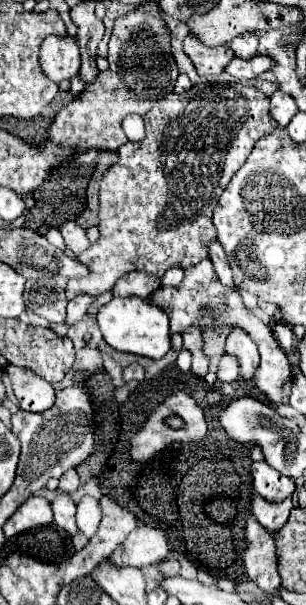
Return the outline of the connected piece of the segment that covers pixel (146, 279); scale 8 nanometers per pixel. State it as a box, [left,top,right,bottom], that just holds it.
[112,272,160,298]

